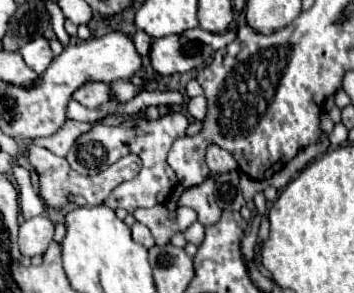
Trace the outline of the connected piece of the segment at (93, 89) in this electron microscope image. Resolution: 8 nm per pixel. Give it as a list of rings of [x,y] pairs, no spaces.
[[[86,83],[72,95],[72,99],[84,107],[98,107],[112,99],[112,89],[108,83]]]

